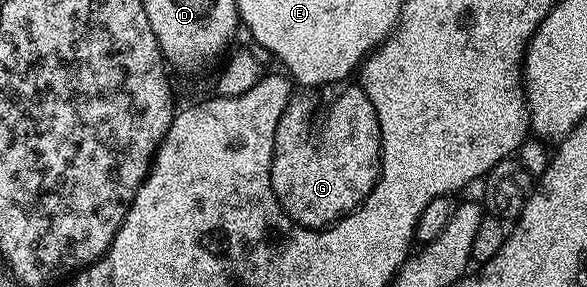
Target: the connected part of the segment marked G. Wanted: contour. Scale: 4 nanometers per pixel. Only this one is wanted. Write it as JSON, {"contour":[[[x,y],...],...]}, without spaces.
{"contour":[[[347,88],[327,108],[324,116],[315,116],[315,108],[307,100],[292,98],[283,107],[277,122],[277,134],[273,138],[273,162],[271,163],[271,185],[277,202],[287,217],[302,228],[326,228],[348,216],[362,204],[363,199],[379,181],[379,165],[383,154],[383,139],[379,133],[377,114],[373,102],[362,88]]]}

